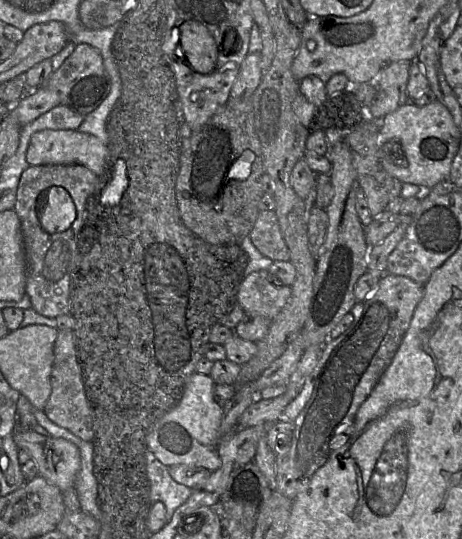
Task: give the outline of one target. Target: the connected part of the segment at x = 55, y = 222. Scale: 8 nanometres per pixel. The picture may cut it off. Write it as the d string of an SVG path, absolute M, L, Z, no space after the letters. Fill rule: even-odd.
M61 186L47 190L47 202L40 217L40 223L49 233L66 230L77 216L75 204L68 191Z

